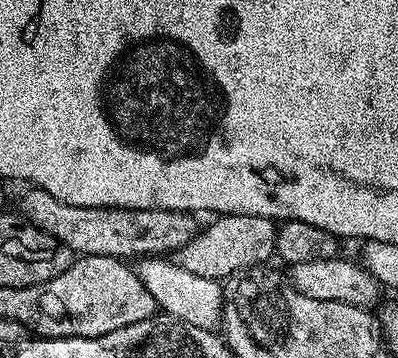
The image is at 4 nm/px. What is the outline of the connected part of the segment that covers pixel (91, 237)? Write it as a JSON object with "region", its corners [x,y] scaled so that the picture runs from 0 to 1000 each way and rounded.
{"region":[[[70,525],[50,553],[48,595],[106,648],[136,659],[181,696],[183,712],[276,715],[349,726],[374,715],[430,715],[467,670],[497,651],[480,595],[460,587],[359,587],[304,575],[188,575],[166,570],[113,531]]]}

